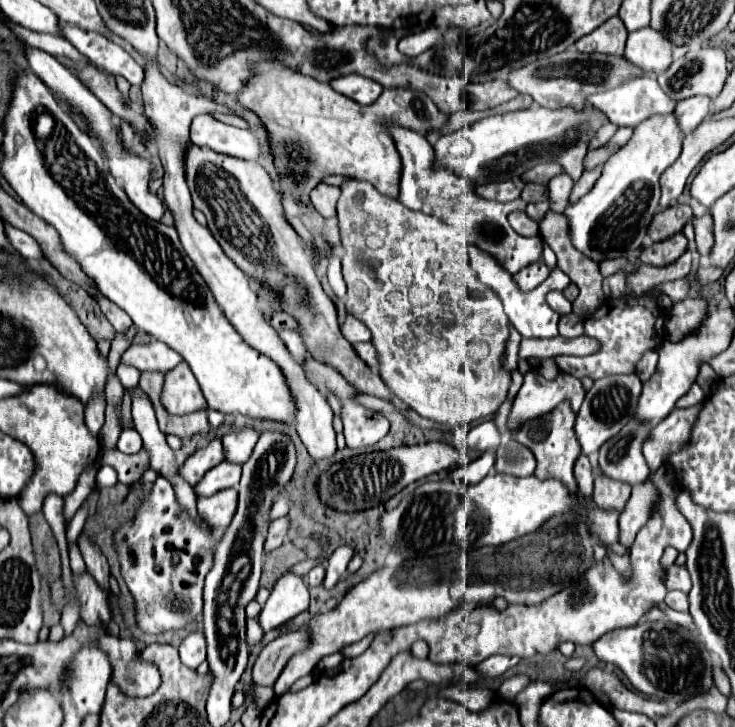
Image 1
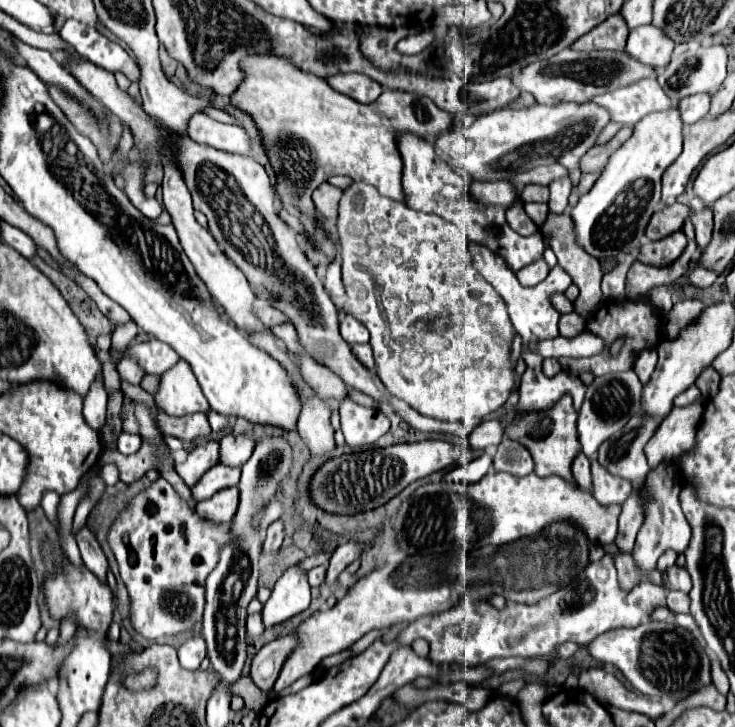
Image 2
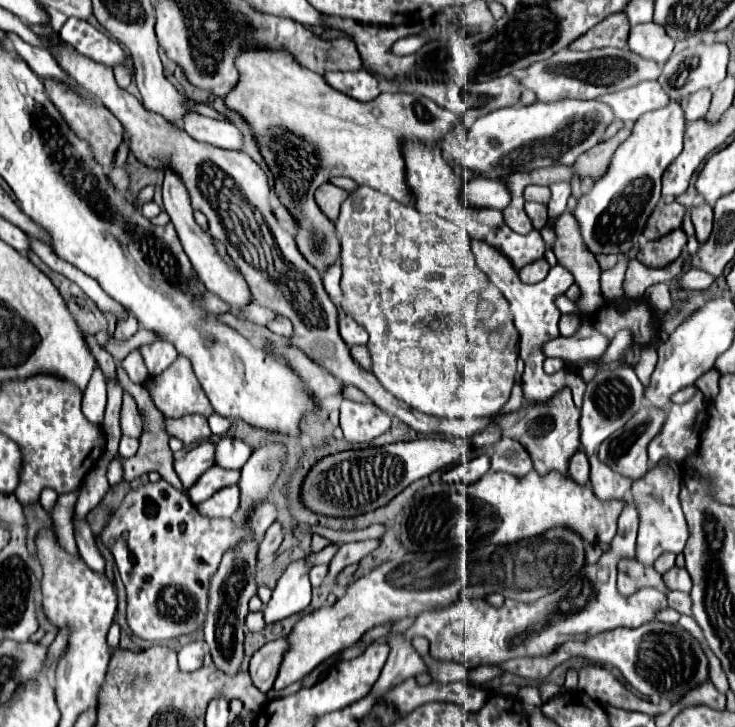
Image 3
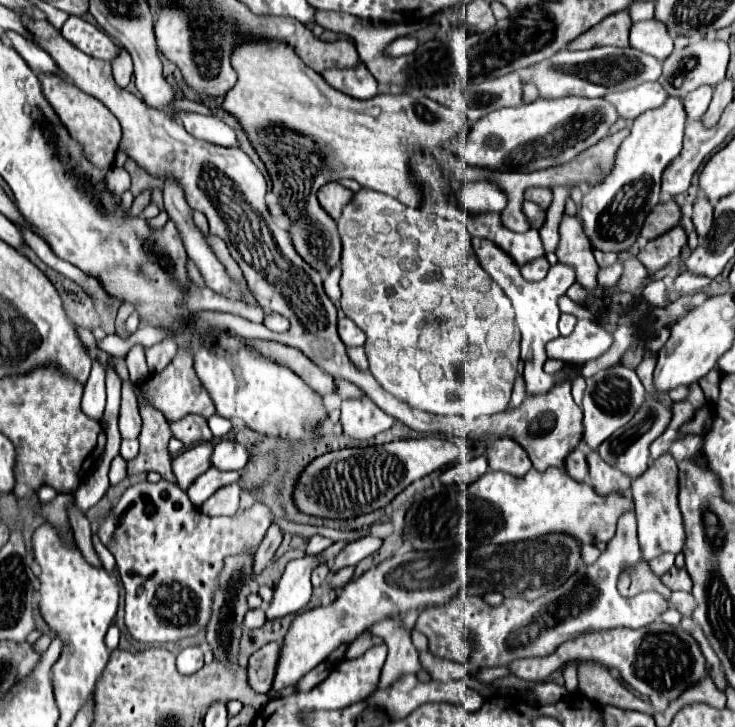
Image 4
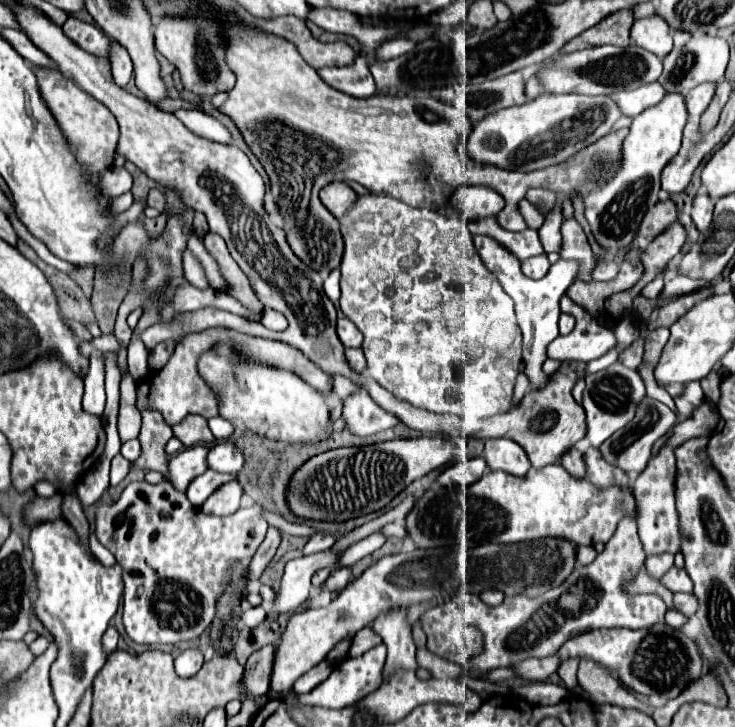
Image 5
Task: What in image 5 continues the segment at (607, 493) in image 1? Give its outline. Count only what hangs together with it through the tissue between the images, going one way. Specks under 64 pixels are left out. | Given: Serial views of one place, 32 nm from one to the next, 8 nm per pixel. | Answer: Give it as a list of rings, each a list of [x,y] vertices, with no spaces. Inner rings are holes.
[[[588,448],[588,450],[586,450],[586,454],[584,454],[584,464],[586,464],[586,478],[588,478],[592,484],[596,484],[596,486],[600,486],[600,488],[608,488],[608,486],[612,486],[612,484],[624,486],[624,488],[628,486],[628,476],[626,476],[620,468],[608,464],[608,462],[602,458],[602,454],[600,454],[598,448]]]

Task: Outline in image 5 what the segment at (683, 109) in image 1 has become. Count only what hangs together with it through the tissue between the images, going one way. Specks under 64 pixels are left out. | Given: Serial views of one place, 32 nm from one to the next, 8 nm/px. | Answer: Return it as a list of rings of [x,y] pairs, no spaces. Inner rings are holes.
[[[704,82],[704,84],[698,84],[696,88],[692,88],[686,94],[686,108],[688,108],[688,114],[692,118],[698,118],[708,108],[708,104],[714,96],[714,90],[716,90],[716,84]]]

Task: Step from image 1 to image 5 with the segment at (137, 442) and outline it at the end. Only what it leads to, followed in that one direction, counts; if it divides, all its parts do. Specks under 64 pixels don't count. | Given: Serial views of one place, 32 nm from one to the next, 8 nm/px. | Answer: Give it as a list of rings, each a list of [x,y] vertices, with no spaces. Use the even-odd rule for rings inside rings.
[[[134,438],[134,440],[124,442],[124,444],[122,444],[122,456],[128,458],[130,462],[138,460],[138,456],[140,456],[140,440]]]

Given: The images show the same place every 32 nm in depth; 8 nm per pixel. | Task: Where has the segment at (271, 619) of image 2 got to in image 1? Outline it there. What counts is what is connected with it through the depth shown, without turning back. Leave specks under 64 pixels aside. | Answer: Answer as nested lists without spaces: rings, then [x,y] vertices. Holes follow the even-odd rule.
[[[286,572],[272,588],[268,602],[260,612],[260,626],[264,632],[282,626],[310,604],[310,592],[304,576]]]

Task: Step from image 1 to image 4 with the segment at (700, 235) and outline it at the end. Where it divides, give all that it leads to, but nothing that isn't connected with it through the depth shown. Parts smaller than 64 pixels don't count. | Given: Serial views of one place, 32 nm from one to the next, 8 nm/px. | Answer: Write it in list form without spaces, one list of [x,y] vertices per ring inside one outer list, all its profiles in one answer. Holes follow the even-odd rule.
[[[698,198],[694,202],[694,212],[692,212],[692,222],[696,226],[696,232],[700,236],[706,236],[710,232],[712,226],[712,204],[708,202],[708,198]]]

